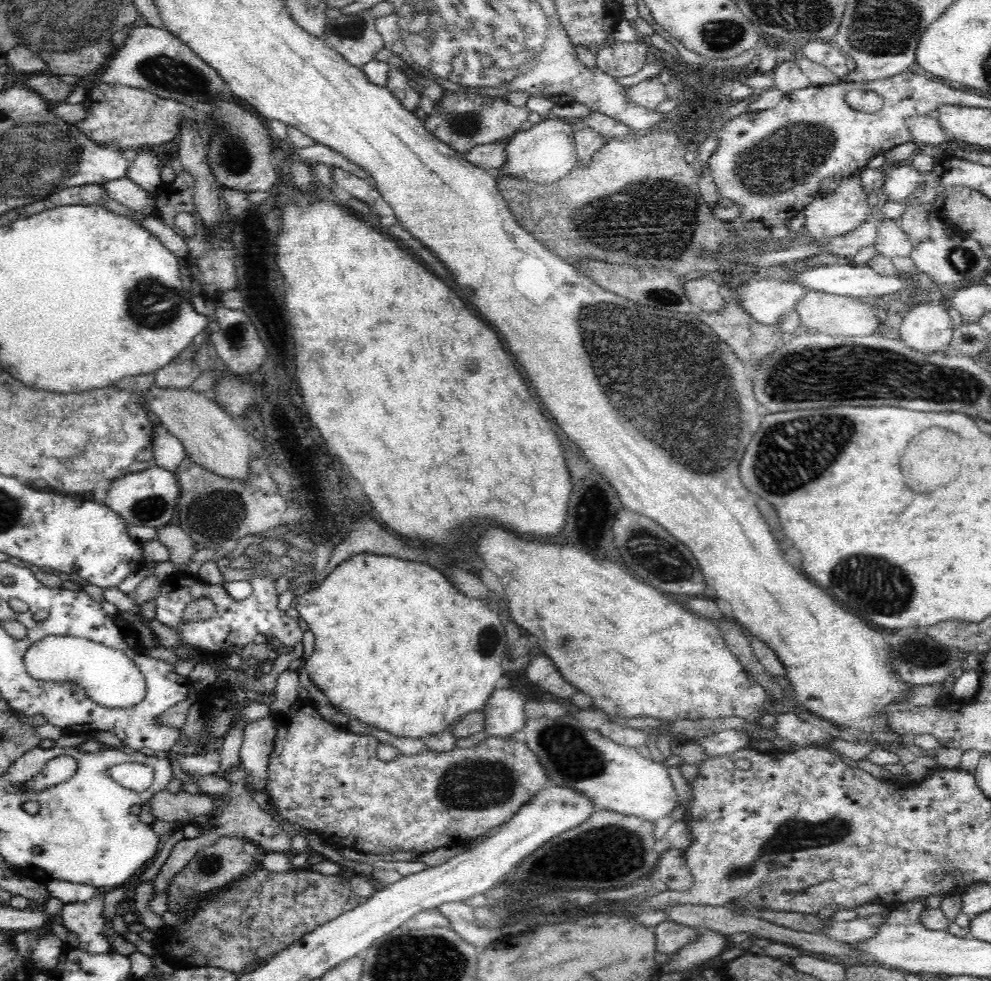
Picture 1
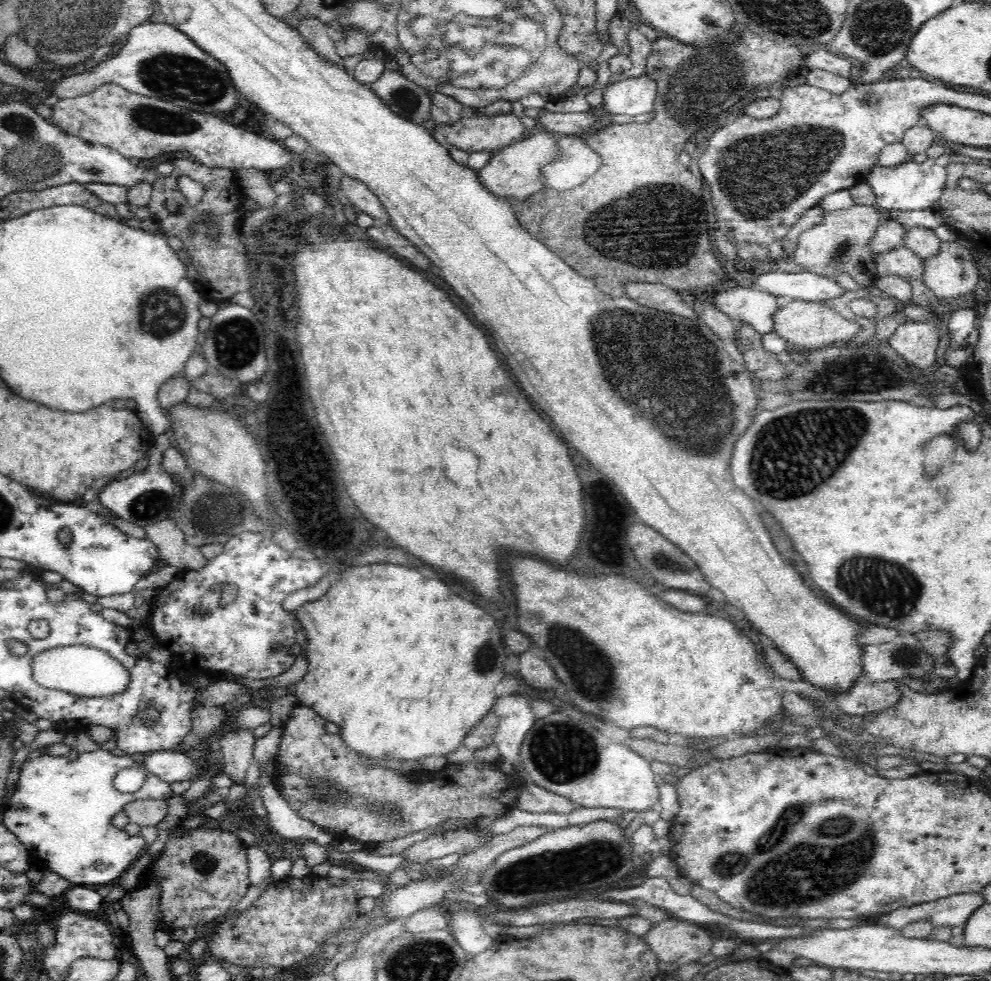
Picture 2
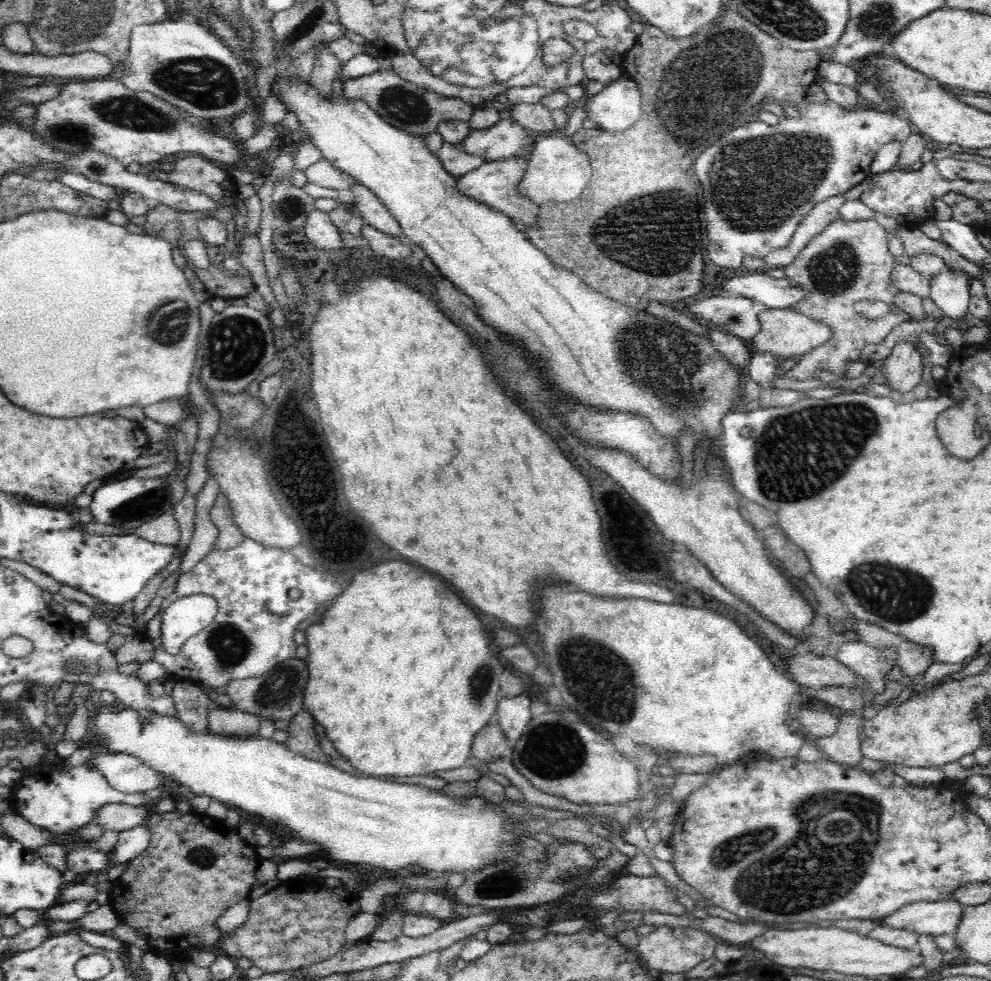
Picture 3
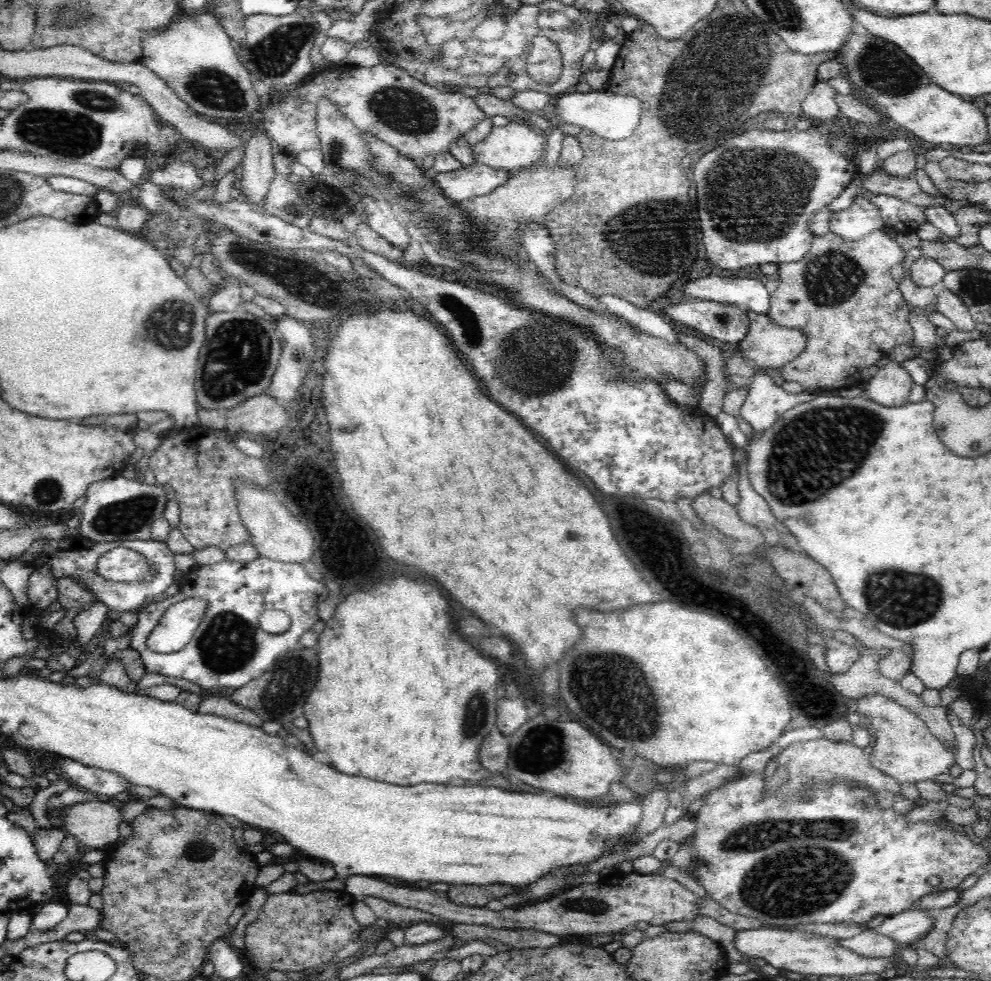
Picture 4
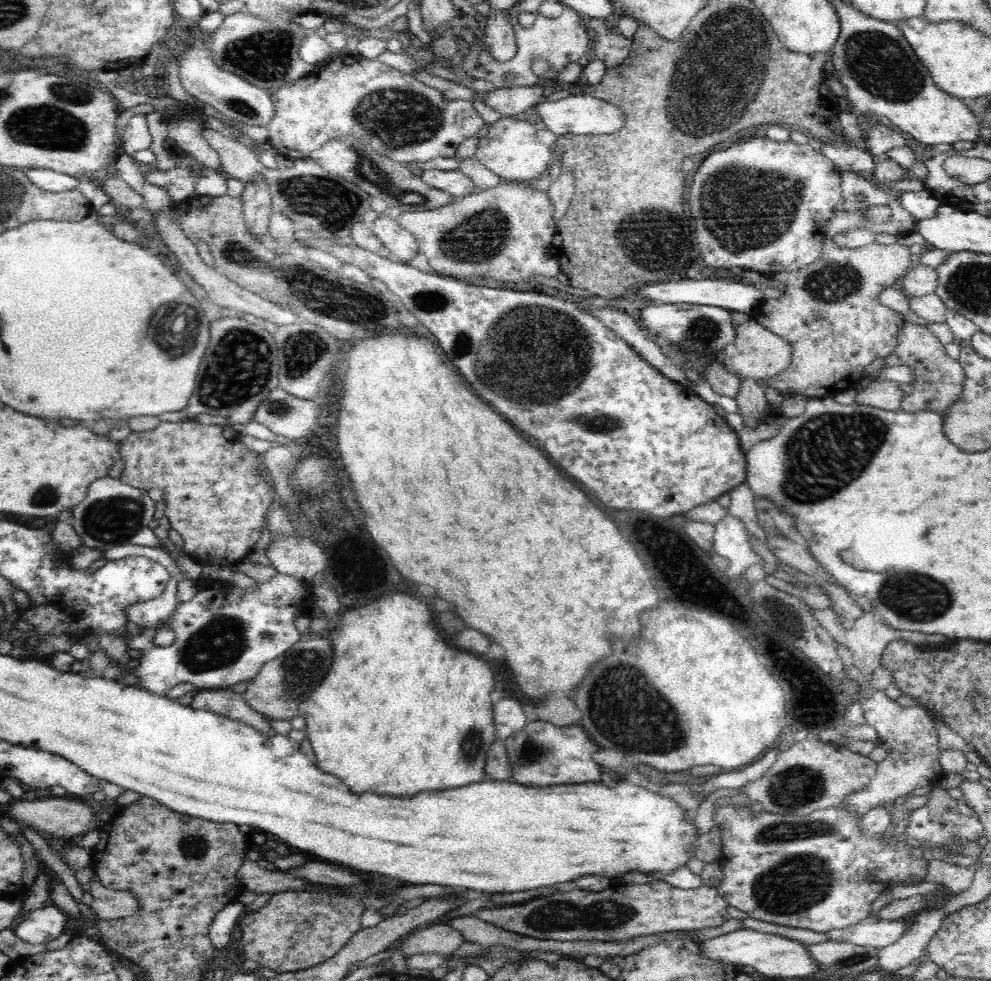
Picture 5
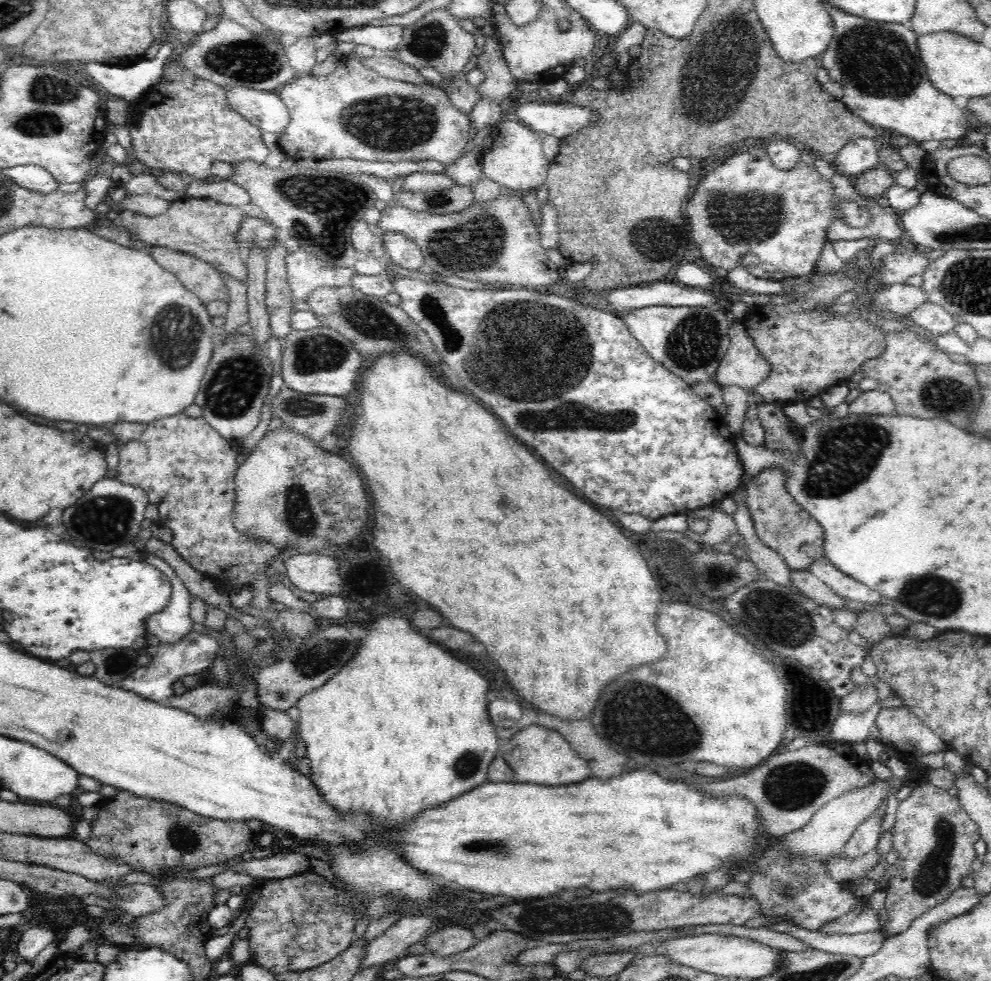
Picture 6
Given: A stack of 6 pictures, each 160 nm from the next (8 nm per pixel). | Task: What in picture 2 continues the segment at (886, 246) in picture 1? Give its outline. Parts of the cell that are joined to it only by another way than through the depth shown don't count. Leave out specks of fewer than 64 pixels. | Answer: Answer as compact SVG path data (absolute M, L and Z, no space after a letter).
M905 245L879 253L876 262L877 270L882 277L890 275L904 277L906 281L911 282L912 279L922 279L925 273L925 262Z

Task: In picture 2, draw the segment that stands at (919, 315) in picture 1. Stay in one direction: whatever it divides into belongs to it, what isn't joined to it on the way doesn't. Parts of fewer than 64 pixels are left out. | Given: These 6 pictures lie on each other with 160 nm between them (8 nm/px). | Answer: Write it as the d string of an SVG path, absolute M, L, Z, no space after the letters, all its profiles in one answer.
M909 321L900 325L896 332L889 338L889 347L900 356L904 357L906 363L910 363L921 371L930 371L934 360L936 360L936 348L940 342L940 330L934 324L928 322Z

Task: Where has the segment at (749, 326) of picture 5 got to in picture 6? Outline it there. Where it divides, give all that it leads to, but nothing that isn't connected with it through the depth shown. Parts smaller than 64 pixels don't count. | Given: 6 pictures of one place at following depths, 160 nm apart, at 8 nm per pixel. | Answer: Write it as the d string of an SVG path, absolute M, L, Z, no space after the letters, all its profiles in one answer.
M735 322L729 328L729 339L731 346L724 354L712 381L721 388L740 386L754 390L770 374L770 365L756 349L743 322Z

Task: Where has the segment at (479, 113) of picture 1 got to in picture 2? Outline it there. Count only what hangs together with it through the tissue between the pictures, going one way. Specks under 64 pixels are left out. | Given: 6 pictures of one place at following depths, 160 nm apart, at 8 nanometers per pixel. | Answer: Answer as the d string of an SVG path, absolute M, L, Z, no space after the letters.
M469 111L454 126L437 126L433 137L443 146L455 146L468 152L490 151L494 154L503 148L516 144L527 136L520 118L513 113L497 114L496 116L484 117L484 115L474 115Z

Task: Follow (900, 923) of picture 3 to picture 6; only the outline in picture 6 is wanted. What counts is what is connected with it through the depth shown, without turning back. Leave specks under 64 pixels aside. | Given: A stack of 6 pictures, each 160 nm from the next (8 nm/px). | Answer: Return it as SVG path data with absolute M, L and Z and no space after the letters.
M792 922L772 925L771 928L775 931L790 933L816 950L822 950L830 954L858 956L860 958L878 952L885 941L881 930L858 934L822 935L822 933L816 933L816 931L803 929Z

